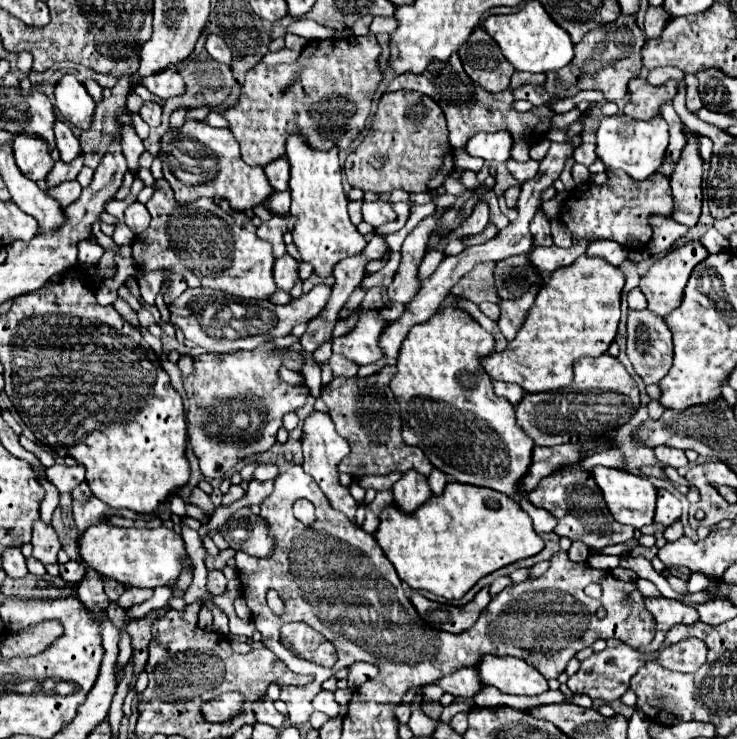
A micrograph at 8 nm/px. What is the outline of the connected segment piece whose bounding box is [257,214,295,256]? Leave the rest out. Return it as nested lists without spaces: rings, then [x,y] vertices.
[[[273,214],[271,220],[261,222],[261,226],[257,228],[257,236],[267,240],[273,246],[273,254],[275,256],[285,256],[285,242],[283,236],[287,232],[291,232],[295,226],[295,218],[293,216],[277,216]]]

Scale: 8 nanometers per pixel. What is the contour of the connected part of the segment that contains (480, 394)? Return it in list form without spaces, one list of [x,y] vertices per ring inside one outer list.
[[[443,308],[427,322],[413,326],[403,340],[397,358],[399,372],[391,380],[391,392],[399,404],[399,416],[403,422],[401,434],[407,444],[419,446],[429,462],[449,478],[503,492],[519,502],[525,496],[519,492],[519,482],[527,476],[527,468],[531,468],[531,452],[535,444],[517,426],[515,408],[505,398],[495,396],[491,378],[479,364],[479,356],[493,352],[493,342],[493,336],[467,312],[459,308]]]

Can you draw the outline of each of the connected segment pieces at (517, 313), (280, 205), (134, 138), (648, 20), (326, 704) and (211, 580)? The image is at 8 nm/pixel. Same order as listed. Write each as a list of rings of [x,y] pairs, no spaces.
[[[541,282],[539,284],[533,284],[523,296],[519,296],[519,300],[501,300],[499,302],[501,316],[499,316],[497,324],[499,324],[499,330],[503,332],[503,336],[507,340],[513,340],[515,338],[517,328],[521,326],[527,310],[531,308],[531,304],[533,304],[539,288],[541,288]]]
[[[289,190],[283,192],[275,191],[269,200],[269,207],[280,214],[289,214],[290,204],[291,195]]]
[[[133,126],[121,130],[121,148],[123,148],[123,154],[125,154],[125,158],[127,158],[129,168],[131,168],[133,172],[137,172],[137,168],[139,168],[137,160],[139,160],[141,152],[143,152],[145,148],[143,148],[141,138],[139,138],[137,132],[133,130]]]
[[[649,6],[647,12],[645,12],[645,26],[643,26],[647,38],[657,38],[657,36],[661,34],[663,26],[667,24],[667,20],[669,20],[669,18],[667,18],[667,12],[665,12],[663,6],[661,6],[661,8]]]
[[[321,690],[321,692],[315,696],[313,706],[315,706],[315,710],[319,710],[319,712],[331,716],[331,718],[333,718],[333,716],[339,716],[339,704],[335,702],[333,692],[329,692],[329,690]]]
[[[209,570],[209,578],[207,578],[207,590],[211,596],[221,596],[225,592],[227,580],[223,576],[221,570]]]

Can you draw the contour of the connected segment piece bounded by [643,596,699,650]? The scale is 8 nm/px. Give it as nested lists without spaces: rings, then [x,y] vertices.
[[[657,596],[657,598],[643,598],[645,608],[655,616],[657,620],[657,634],[655,640],[651,642],[649,648],[643,650],[657,650],[661,648],[665,634],[671,626],[675,624],[693,624],[699,620],[699,614],[695,608],[685,606],[681,600],[673,600],[673,598],[665,598],[665,596]]]

